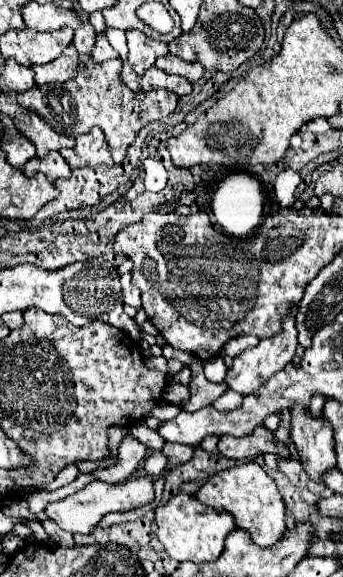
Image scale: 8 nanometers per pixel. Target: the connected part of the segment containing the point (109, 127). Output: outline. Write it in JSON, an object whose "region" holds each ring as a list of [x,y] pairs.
{"region":[[[110,60],[100,66],[94,62],[80,66],[78,76],[68,82],[54,82],[46,86],[34,86],[28,92],[18,94],[18,104],[26,110],[34,110],[46,124],[50,124],[60,134],[80,136],[90,128],[98,126],[106,134],[106,142],[114,162],[122,162],[126,156],[126,148],[134,142],[140,128],[148,122],[166,118],[176,110],[178,96],[170,90],[150,90],[142,94],[134,94],[122,82],[122,62]]]}

